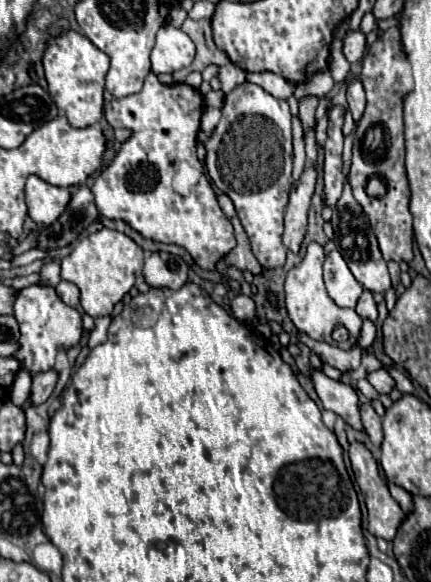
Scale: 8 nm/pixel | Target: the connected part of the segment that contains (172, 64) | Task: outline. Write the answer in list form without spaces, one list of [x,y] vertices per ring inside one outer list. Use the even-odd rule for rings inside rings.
[[[163,25],[157,33],[157,43],[151,51],[151,65],[153,73],[161,75],[173,75],[175,71],[181,71],[191,65],[195,57],[195,45],[193,41],[177,27]]]

